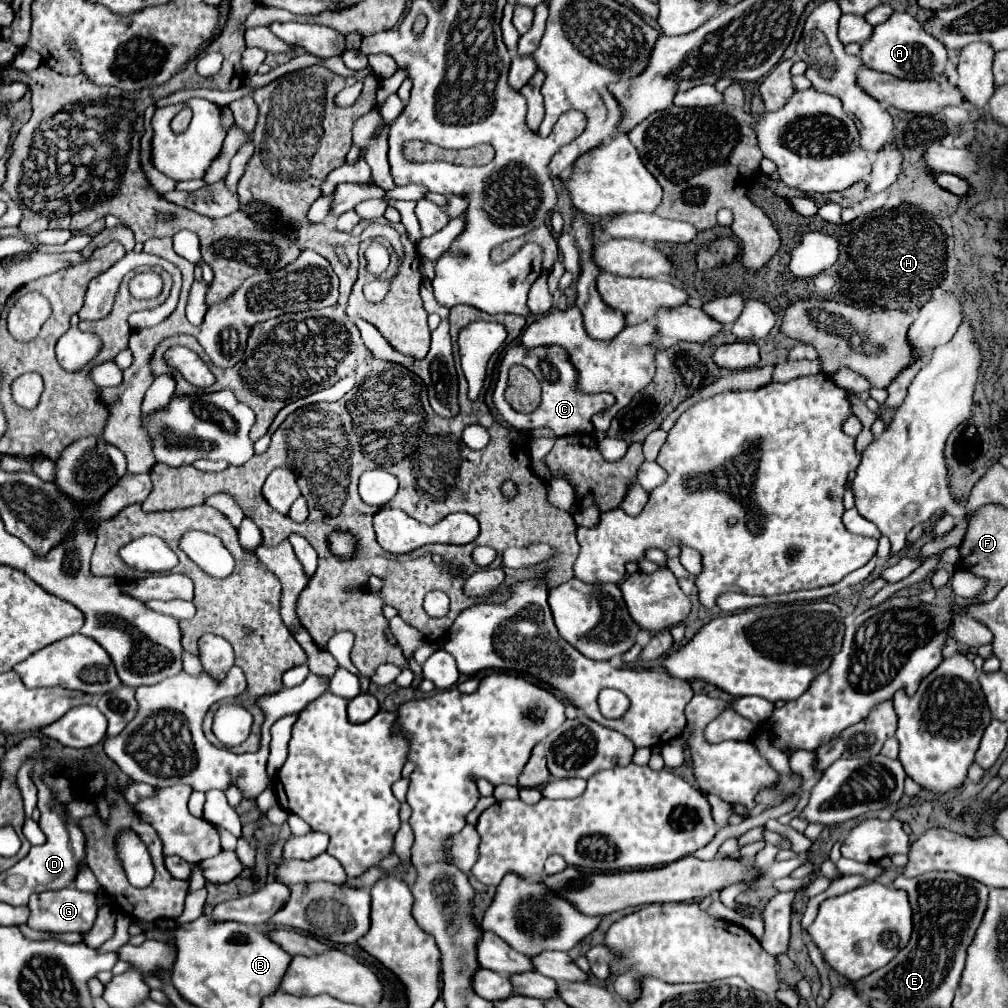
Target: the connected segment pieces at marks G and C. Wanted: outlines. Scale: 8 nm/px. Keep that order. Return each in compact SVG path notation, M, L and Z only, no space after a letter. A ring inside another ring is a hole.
M73 886L63 888L63 890L55 890L55 892L43 892L43 894L35 894L29 900L29 926L33 930L49 930L49 932L87 932L91 930L95 918L97 918L97 910L99 910L99 902L97 902L97 894L93 892L81 892Z
M515 346L511 348L503 362L501 362L501 368L499 368L499 380L497 380L497 386L495 386L495 392L493 392L493 402L497 406L497 410L501 412L501 416L517 430L535 430L535 428L551 428L555 432L555 436L567 436L567 434L593 434L593 424L591 424L591 416L597 414L597 412L603 412L607 408L613 406L613 396L611 394L581 394L577 388L577 370L573 368L571 360L569 360L569 354L565 348L561 346L543 346L543 348L525 348L525 346ZM513 364L523 364L527 366L541 382L541 388L543 388L543 398L541 398L541 404L535 412L531 414L509 414L509 406L505 404L505 388L507 388L507 374L509 374L509 368Z

